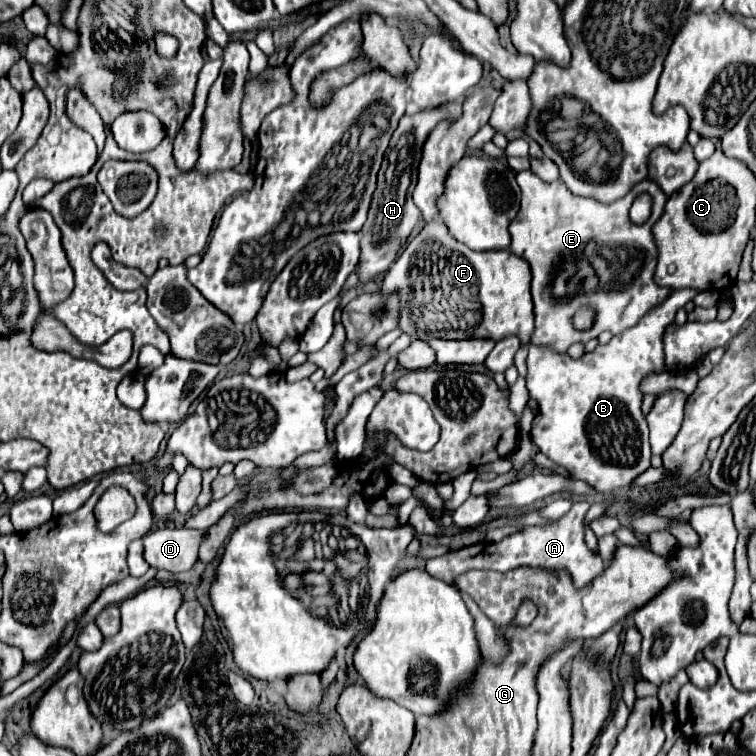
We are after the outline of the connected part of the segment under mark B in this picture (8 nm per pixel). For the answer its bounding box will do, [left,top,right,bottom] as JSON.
[526,290,698,492]

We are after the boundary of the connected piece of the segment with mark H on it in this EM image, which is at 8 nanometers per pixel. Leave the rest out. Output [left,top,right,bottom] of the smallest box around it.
[360,102,462,282]

